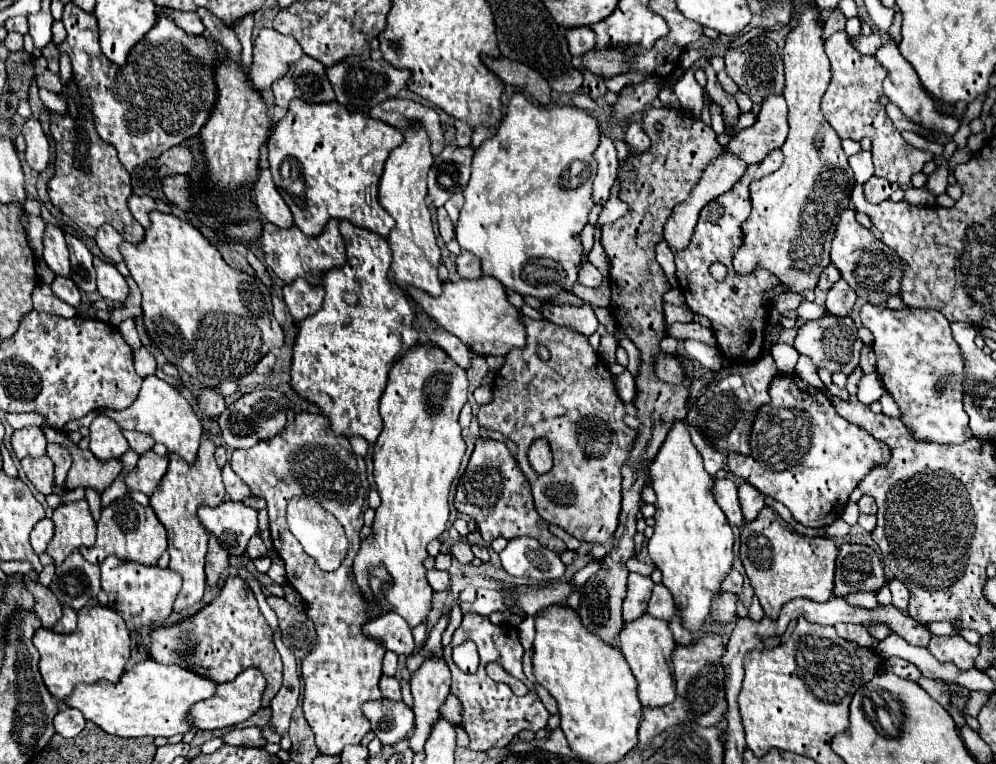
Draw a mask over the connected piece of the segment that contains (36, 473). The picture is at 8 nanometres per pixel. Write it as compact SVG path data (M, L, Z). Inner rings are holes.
M26 457L20 461L28 479L36 485L36 489L44 495L54 493L54 463L44 457Z

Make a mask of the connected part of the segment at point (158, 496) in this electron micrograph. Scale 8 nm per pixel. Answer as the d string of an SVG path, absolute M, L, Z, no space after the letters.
M202 439L198 459L194 465L188 465L184 459L178 455L170 455L170 465L168 473L160 481L156 493L150 497L150 507L154 509L156 517L168 531L168 553L170 553L170 569L176 571L184 585L182 591L178 593L178 599L174 603L174 611L180 613L192 605L198 605L204 597L206 589L206 573L204 573L204 561L206 561L206 547L208 547L208 533L200 525L196 511L200 507L218 507L224 497L224 483L220 475L220 467L214 461L214 441Z

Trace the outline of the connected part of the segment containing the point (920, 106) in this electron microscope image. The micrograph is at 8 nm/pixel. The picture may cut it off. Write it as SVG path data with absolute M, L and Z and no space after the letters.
M888 39L878 51L876 51L876 59L882 63L882 67L886 69L886 79L884 79L884 95L890 99L890 103L894 103L910 123L914 123L916 127L928 131L928 133L940 133L940 135L954 135L958 129L958 119L948 117L944 113L940 113L936 109L936 103L924 93L918 75L914 71L914 67L900 55L898 51L898 43L894 39Z

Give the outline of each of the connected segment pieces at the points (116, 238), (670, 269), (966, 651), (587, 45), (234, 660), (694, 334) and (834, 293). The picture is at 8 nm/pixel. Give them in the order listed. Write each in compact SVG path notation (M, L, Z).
M104 225L98 229L98 235L94 237L96 239L96 245L100 247L100 251L112 259L114 263L122 263L122 255L120 255L120 243L124 241L122 235L112 227L112 225Z
M660 241L660 243L656 245L656 259L658 259L658 263L662 265L662 269L664 269L666 277L668 277L668 281L672 283L672 287L676 287L676 275L674 275L674 255L672 255L672 251L668 249L668 243L666 243L666 241Z
M934 635L928 643L928 651L936 657L938 663L952 663L960 671L974 669L976 657L980 655L980 647L968 643L960 635Z
M576 27L576 29L568 29L566 39L568 39L568 47L570 53L574 57L584 57L588 51L592 51L596 45L596 33L590 27Z
M228 577L216 599L192 619L186 619L180 625L154 629L150 657L160 663L178 663L208 675L218 683L236 679L236 675L248 667L258 667L268 681L262 707L270 705L270 699L282 685L282 661L276 651L272 631L258 609L252 589L240 577Z
M676 323L676 325L668 325L666 335L668 337L676 337L676 339L696 339L696 341L702 341L702 343L710 345L712 349L716 349L716 353L720 353L712 331L704 329L700 323Z
M840 279L840 281L828 291L826 311L828 311L830 315L840 315L840 317L844 317L844 315L850 313L854 301L856 301L856 293L850 289L850 285L848 285L844 279Z

